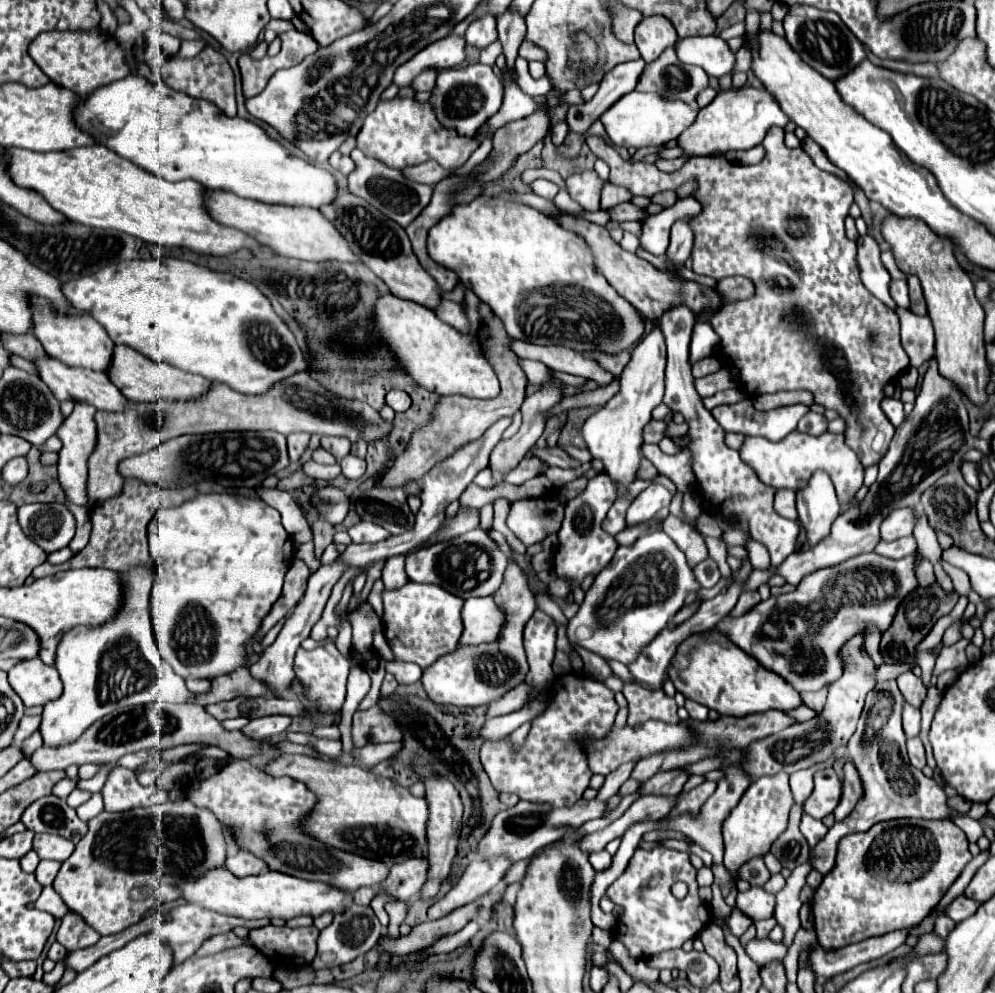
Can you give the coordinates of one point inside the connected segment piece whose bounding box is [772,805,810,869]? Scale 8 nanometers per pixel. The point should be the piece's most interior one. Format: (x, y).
(790, 849)

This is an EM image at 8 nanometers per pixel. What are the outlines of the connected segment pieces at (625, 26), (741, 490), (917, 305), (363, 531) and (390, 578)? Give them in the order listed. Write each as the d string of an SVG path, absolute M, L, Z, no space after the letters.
M612 1L609 5L612 19L612 33L616 33L618 41L634 43L634 27L640 23L642 13L638 9L628 9L626 5Z
M674 305L672 309L668 309L668 313L664 313L664 317L660 317L660 329L664 333L666 353L668 353L666 355L664 403L672 411L682 413L682 417L688 425L686 437L690 437L690 441L686 443L686 449L692 455L692 473L696 477L696 491L698 491L702 503L712 503L712 505L704 505L704 511L722 515L724 519L736 517L738 521L744 521L748 525L750 535L768 547L772 565L780 565L796 549L796 541L800 535L798 523L780 517L774 511L772 505L774 505L776 489L772 489L770 485L764 485L756 477L756 471L740 459L740 453L730 449L724 443L726 431L718 425L718 421L712 417L712 413L708 409L704 409L702 399L694 389L690 363L688 363L688 349L690 349L690 337L692 337L694 323L696 323L696 315L692 313L692 309L684 309L684 305Z
M908 277L908 289L910 289L910 311L916 315L926 315L922 287L920 287L920 281L916 277Z
M360 521L358 525L354 525L348 535L352 537L354 543L378 543L390 537L390 533L386 529L382 529L380 525L368 523L368 521Z
M398 555L398 557L392 557L386 561L386 567L382 571L382 581L384 581L386 589L400 589L410 581L410 577L404 569L406 557L408 555Z

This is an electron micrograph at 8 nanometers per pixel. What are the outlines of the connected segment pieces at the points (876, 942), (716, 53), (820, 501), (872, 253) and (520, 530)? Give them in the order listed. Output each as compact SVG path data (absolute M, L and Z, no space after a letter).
M906 929L892 931L892 933L886 933L882 937L864 939L860 943L846 945L844 949L832 949L832 953L828 953L828 949L822 949L822 947L810 949L812 973L816 973L816 977L818 975L834 977L838 973L850 971L852 967L856 967L860 963L880 959L882 955L886 955L892 949L896 949L898 945L902 945L904 939L906 939Z
M718 35L686 37L674 45L680 61L702 67L710 77L720 79L734 67L734 53Z
M818 471L810 479L810 483L796 493L796 497L798 517L802 527L806 529L806 541L812 547L820 543L824 537L828 537L834 519L840 515L836 491L830 477Z
M864 235L856 241L856 245L858 245L858 265L862 283L890 309L896 309L896 303L892 301L889 293L890 275L880 261L878 243L870 235Z
M554 491L550 493L550 499L546 495L512 503L506 525L526 547L560 531L566 499L558 495L560 491Z

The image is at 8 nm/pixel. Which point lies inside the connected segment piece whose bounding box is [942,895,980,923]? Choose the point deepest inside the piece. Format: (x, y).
(959, 909)

